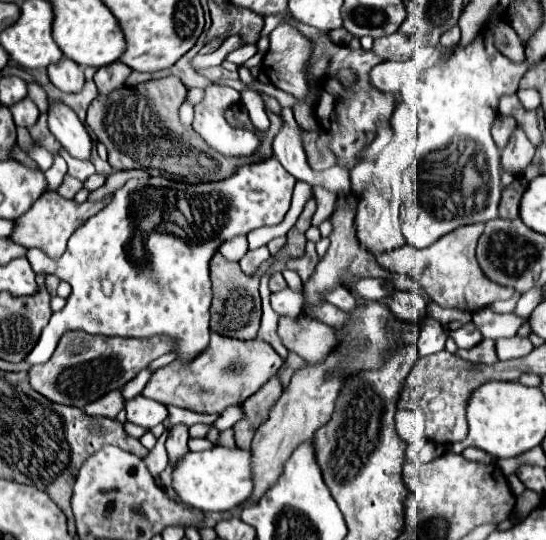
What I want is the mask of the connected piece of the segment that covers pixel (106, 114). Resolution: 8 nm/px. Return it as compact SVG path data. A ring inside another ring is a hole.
M177 76L161 80L149 80L137 86L123 86L109 94L109 98L97 96L87 112L87 126L93 136L107 146L109 164L113 170L145 170L151 176L165 176L179 182L199 184L213 182L231 176L239 166L247 162L259 162L273 156L273 138L283 128L283 120L267 111L269 130L263 132L263 148L251 156L223 156L213 150L191 126L183 126L179 120L179 106L185 100L185 86Z

